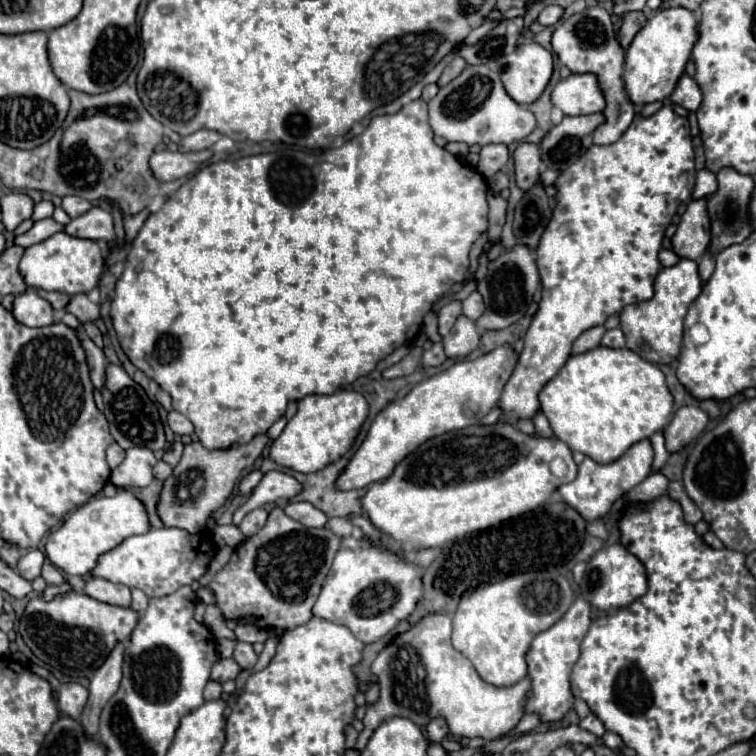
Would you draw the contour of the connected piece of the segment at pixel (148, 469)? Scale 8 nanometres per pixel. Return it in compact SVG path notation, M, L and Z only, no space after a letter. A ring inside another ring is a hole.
M147 448L127 450L125 460L111 472L111 482L121 488L145 488L153 482L153 466L157 458Z

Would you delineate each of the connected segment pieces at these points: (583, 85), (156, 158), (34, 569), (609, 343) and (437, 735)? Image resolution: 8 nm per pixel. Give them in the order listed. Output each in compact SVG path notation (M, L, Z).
M571 74L557 82L551 92L551 102L555 108L569 116L595 114L603 112L605 108L603 94L593 74Z
M161 150L161 152L151 154L149 168L157 180L167 182L167 180L177 180L177 178L183 178L183 176L195 172L209 158L211 158L211 150L187 152L187 154Z
M31 550L31 552L25 554L23 558L19 558L19 562L17 562L17 572L19 572L23 578L27 578L27 580L31 582L33 578L37 578L37 576L41 574L43 560L45 560L43 552Z
M613 328L613 330L607 330L603 340L601 340L603 346L607 348L625 348L625 336L621 332L621 328Z
M437 718L437 720L431 720L427 724L427 736L433 744L441 744L445 738L447 738L449 730L447 730L447 724L443 718Z

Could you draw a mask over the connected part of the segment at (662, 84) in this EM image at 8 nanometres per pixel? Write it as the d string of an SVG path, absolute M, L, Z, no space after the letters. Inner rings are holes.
M667 8L657 12L647 24L635 34L631 46L625 50L623 82L629 100L635 106L643 106L655 100L665 100L671 96L685 64L691 56L691 48L697 40L697 26L693 12L687 8Z

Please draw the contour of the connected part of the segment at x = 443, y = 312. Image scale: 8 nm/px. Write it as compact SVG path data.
M461 302L445 304L439 310L439 336L445 336L451 330L451 326L455 324L455 320L457 320L459 314L461 314Z

